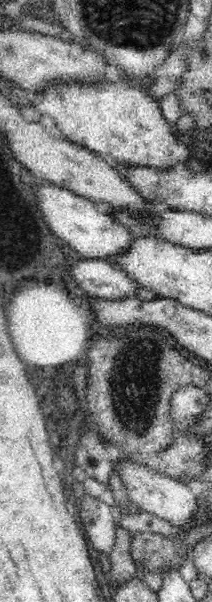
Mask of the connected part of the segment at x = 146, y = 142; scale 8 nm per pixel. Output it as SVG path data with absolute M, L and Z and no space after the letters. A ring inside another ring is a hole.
M123 77L116 83L67 82L54 89L49 86L43 92L30 93L27 98L31 98L31 106L39 110L41 116L49 116L58 123L68 140L94 153L109 156L116 166L151 167L165 171L193 158L189 148L179 140L176 128L169 126L163 117L159 101L147 92L133 88L133 84Z

